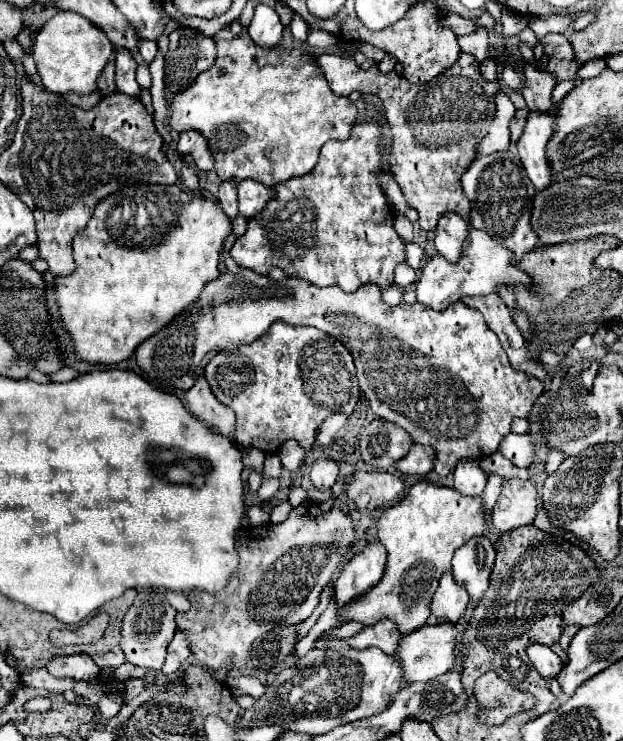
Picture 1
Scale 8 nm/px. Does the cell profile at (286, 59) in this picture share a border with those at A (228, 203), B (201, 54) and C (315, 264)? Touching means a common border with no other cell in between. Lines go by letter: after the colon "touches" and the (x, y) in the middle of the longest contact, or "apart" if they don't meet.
A: touches (229, 181)
B: touches (200, 73)
C: touches (318, 157)

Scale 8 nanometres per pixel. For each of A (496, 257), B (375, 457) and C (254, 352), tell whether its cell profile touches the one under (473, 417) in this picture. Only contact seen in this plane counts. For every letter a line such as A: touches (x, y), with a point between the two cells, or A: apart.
A: touches (436, 309)
B: touches (397, 426)
C: touches (296, 325)

